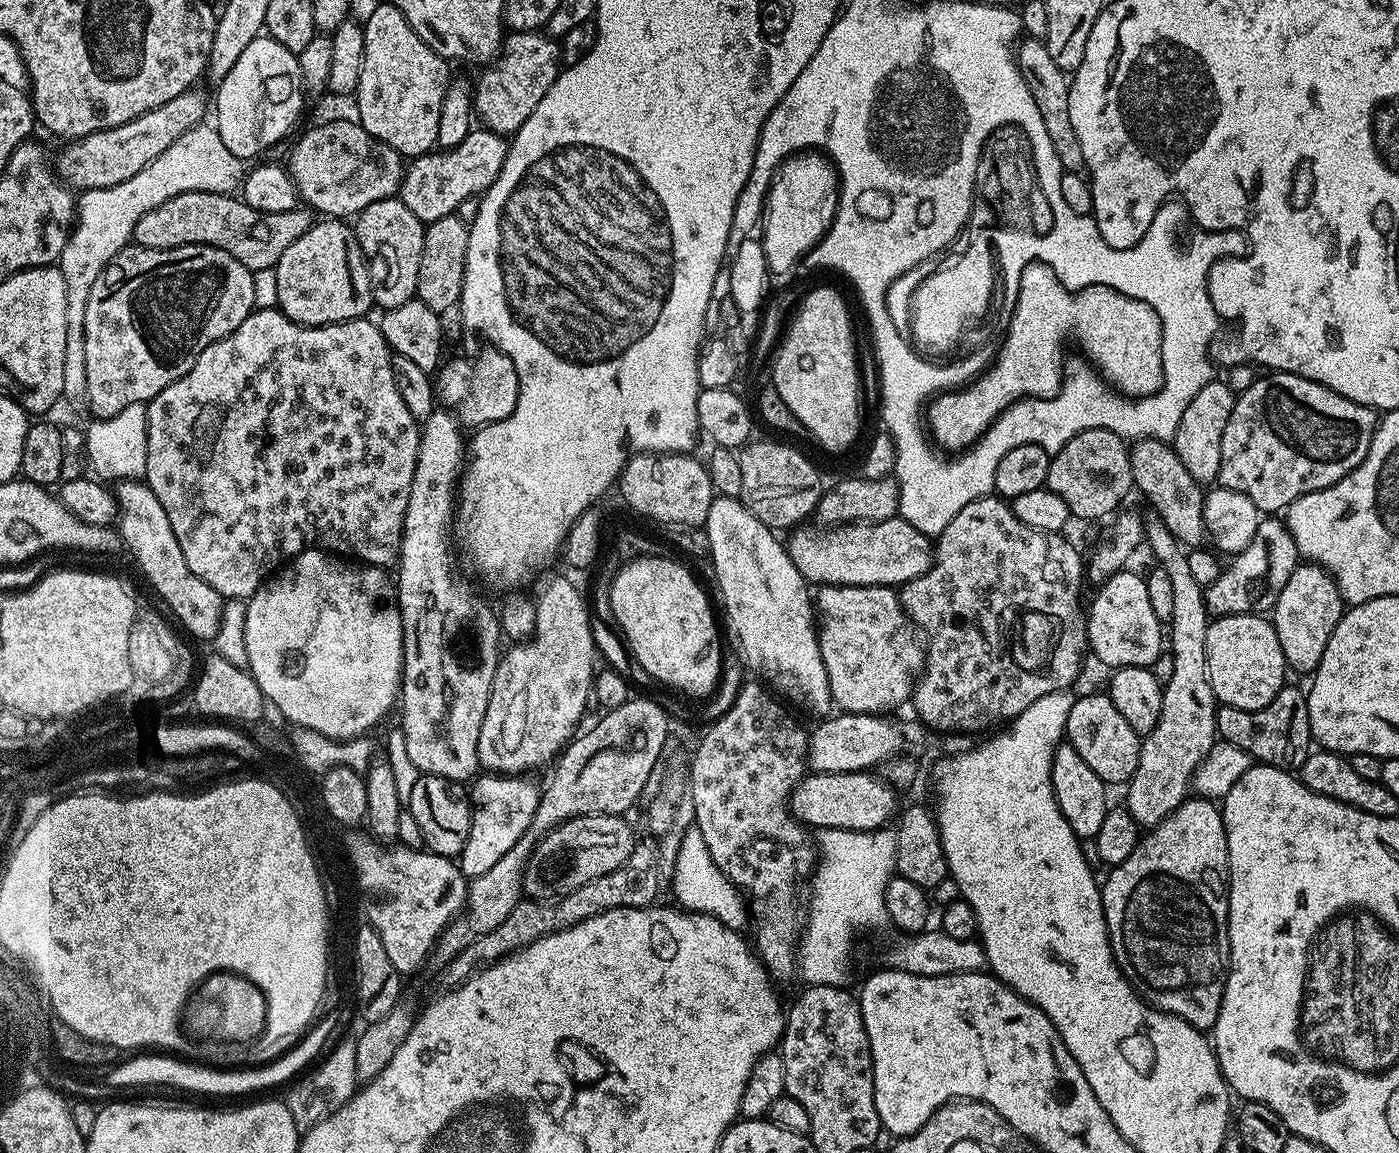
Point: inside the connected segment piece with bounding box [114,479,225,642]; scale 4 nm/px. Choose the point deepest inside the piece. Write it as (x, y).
(144, 529)

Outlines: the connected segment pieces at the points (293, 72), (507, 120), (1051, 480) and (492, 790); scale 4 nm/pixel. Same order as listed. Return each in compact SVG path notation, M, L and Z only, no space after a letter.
M261 34L250 42L245 50L242 50L238 62L234 64L223 82L217 85L216 92L218 94L216 100L214 96L214 112L216 108L214 126L219 130L222 142L230 149L230 154L234 154L239 160L245 162L260 158L255 156L262 155L267 148L278 143L295 126L306 99L297 53L286 49L286 46L282 46L280 42L267 34Z
M509 31L495 60L483 69L480 81L474 84L474 112L479 123L489 132L507 137L514 134L534 114L534 106L546 98L562 71L560 46L543 31Z
M1082 430L1082 434L1074 434L1074 438L1070 438L1062 450L1051 453L1046 487L1066 501L1066 506L1070 506L1077 521L1100 520L1108 515L1111 517L1127 498L1128 491L1131 493L1134 488L1128 449L1124 437L1110 430Z
M484 774L484 777L482 776L470 788L472 801L470 838L466 838L466 846L458 857L460 872L466 878L486 874L486 870L494 867L498 863L498 858L502 858L502 854L506 854L506 850L510 850L510 846L514 846L514 842L518 842L522 834L526 834L534 818L534 812L538 810L542 791L541 785L536 785L532 778L524 774L518 776Z

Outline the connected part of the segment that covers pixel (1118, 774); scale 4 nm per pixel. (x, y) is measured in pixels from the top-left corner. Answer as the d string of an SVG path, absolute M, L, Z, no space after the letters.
M1106 694L1100 696L1076 696L1074 706L1070 706L1070 718L1064 727L1067 743L1078 750L1078 754L1102 778L1105 785L1127 785L1132 779L1134 770L1138 766L1141 733L1136 732L1122 714L1118 714L1118 706L1114 706L1112 699Z

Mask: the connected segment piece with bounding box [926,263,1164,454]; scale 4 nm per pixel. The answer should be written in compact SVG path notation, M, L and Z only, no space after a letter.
M1028 264L1020 275L1012 319L1007 321L1003 341L989 368L967 386L941 391L927 405L926 428L931 439L941 449L959 453L971 448L1011 404L1025 398L1039 402L1057 396L1066 375L1064 343L1071 336L1088 355L1087 363L1119 395L1153 396L1164 387L1160 320L1146 302L1101 284L1073 290L1057 278L1054 269Z

